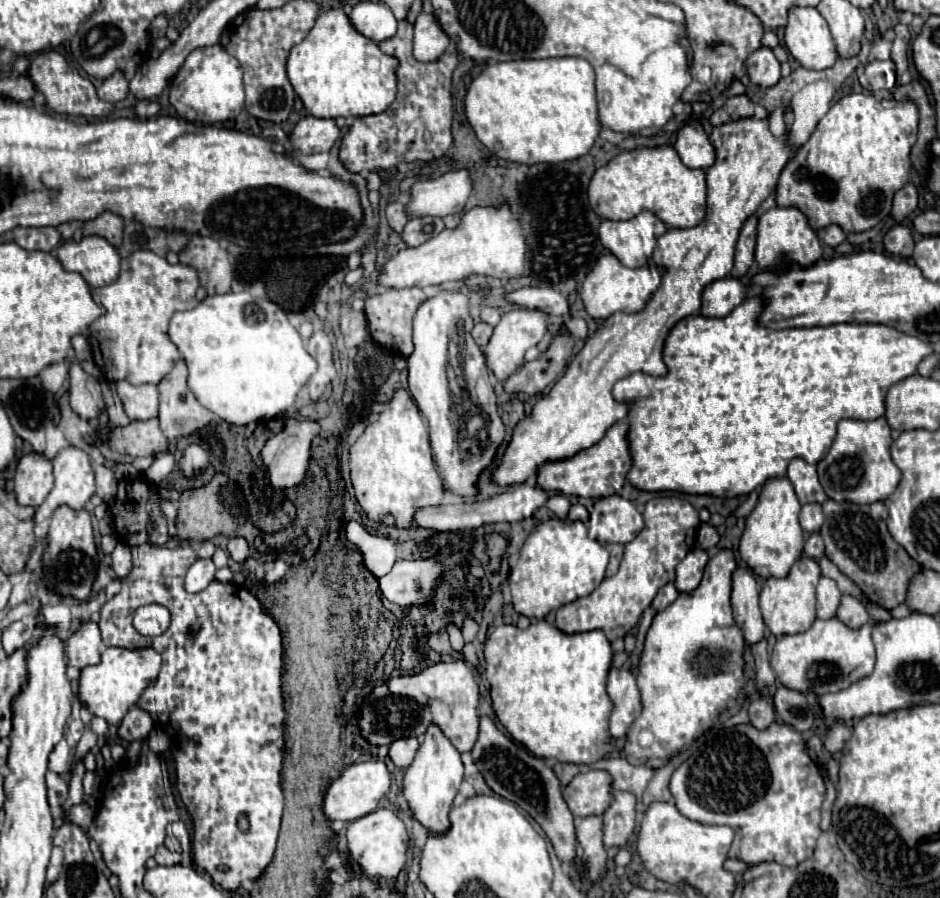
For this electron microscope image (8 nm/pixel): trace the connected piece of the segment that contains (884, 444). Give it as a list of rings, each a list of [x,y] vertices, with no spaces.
[[[885,418],[871,422],[841,420],[837,424],[837,436],[829,454],[817,464],[819,482],[825,494],[835,502],[873,504],[891,496],[901,480],[899,468],[893,464],[891,454],[891,428]]]

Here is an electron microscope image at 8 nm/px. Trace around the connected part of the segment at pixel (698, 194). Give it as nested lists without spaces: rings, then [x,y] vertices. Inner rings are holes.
[[[639,148],[631,152],[621,152],[615,158],[611,158],[605,166],[601,166],[589,184],[589,204],[593,212],[607,220],[631,220],[635,214],[649,210],[653,214],[659,214],[663,222],[667,222],[671,228],[691,228],[697,226],[705,216],[705,172],[703,170],[691,170],[687,168],[675,148]]]

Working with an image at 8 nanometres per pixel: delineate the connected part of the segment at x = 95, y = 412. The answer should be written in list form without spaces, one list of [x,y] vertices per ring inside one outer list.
[[[71,364],[69,376],[71,376],[69,398],[73,412],[83,420],[101,416],[101,412],[105,410],[105,402],[101,398],[101,388],[97,380],[93,380],[87,372],[83,372],[79,364]]]

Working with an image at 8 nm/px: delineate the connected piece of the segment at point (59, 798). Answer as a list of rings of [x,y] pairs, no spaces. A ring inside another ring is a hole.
[[[47,772],[47,790],[49,790],[47,792],[49,806],[51,808],[61,808],[65,804],[65,800],[67,800],[69,784],[61,776],[57,776],[53,772]]]

